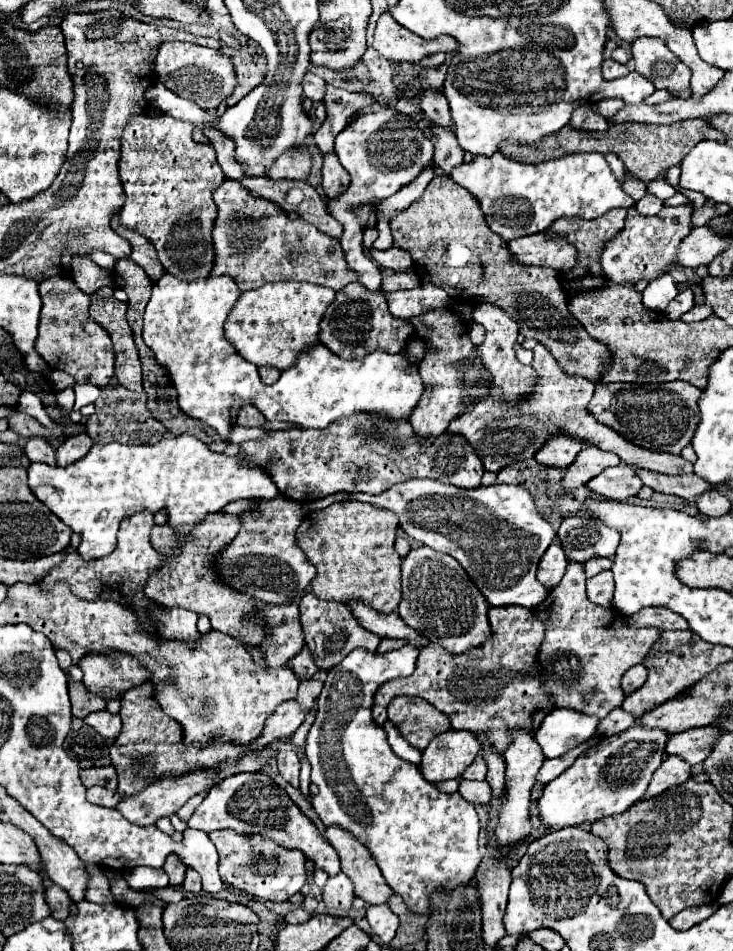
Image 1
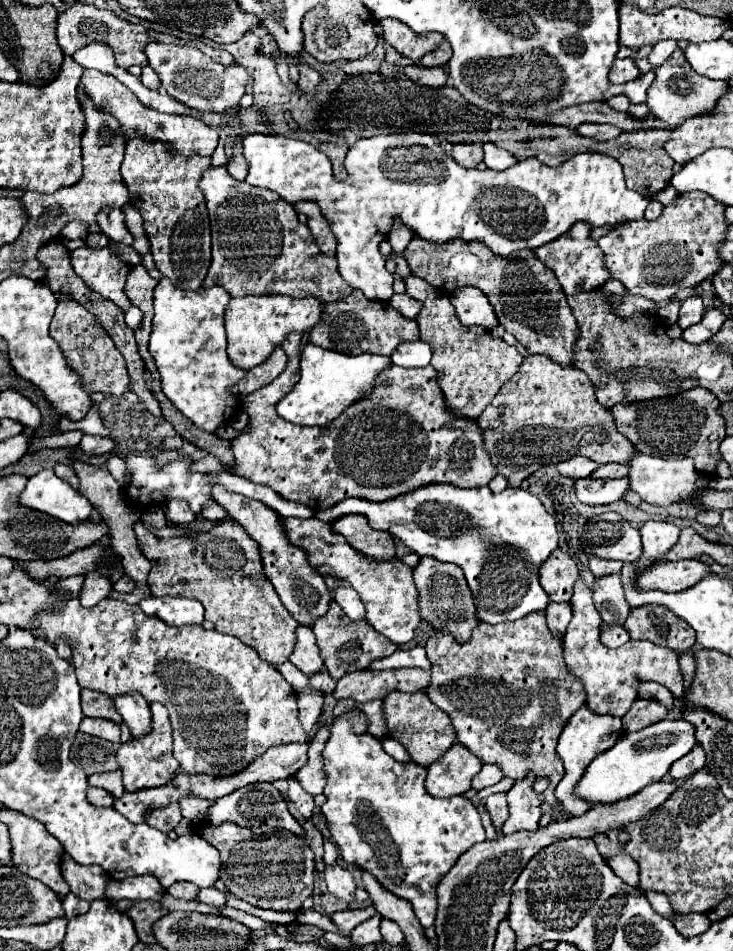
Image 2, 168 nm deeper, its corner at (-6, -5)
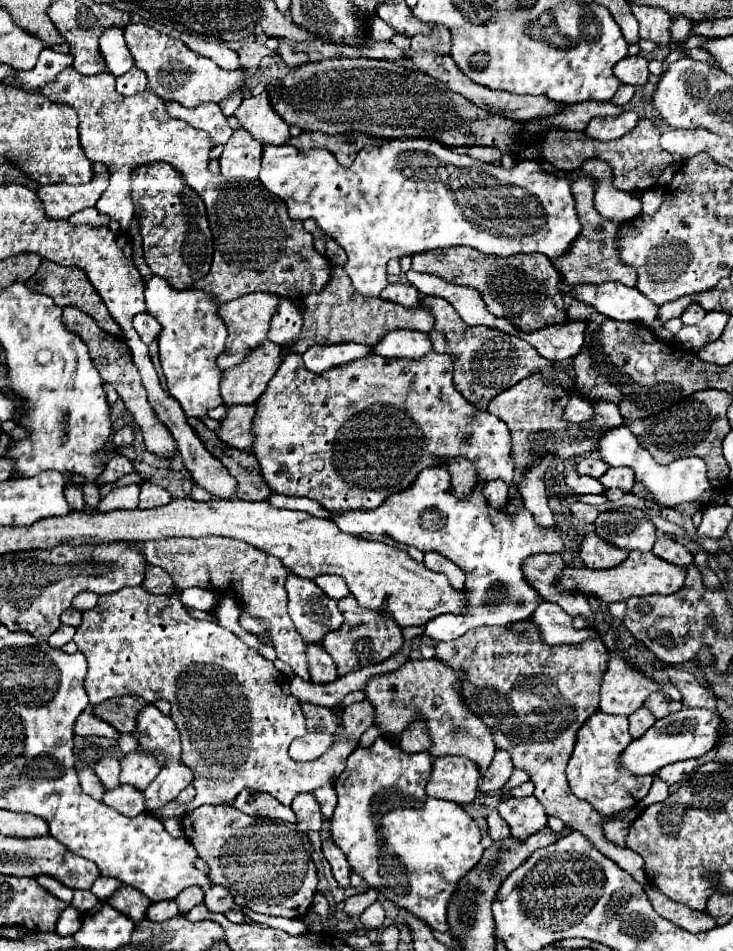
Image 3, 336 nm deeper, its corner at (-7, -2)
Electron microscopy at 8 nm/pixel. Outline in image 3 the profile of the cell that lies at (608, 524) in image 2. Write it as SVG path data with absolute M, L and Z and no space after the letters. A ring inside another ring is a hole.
M611 509L595 519L595 533L617 549L647 553L655 541L655 527L641 509Z

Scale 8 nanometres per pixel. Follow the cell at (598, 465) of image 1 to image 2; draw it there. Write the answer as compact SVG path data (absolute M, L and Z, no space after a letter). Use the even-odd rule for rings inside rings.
M604 464L598 466L596 472L592 474L592 478L620 478L620 476L628 476L626 464Z

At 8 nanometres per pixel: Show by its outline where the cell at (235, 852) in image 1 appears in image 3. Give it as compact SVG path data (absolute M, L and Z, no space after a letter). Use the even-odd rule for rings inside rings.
M201 805L183 817L183 831L185 837L197 845L201 859L211 867L211 883L225 885L225 889L229 889L241 907L247 907L255 913L291 919L301 919L307 915L317 891L317 871L311 859L311 841L307 833L301 831L295 823L273 821L267 817L249 817L231 805Z

